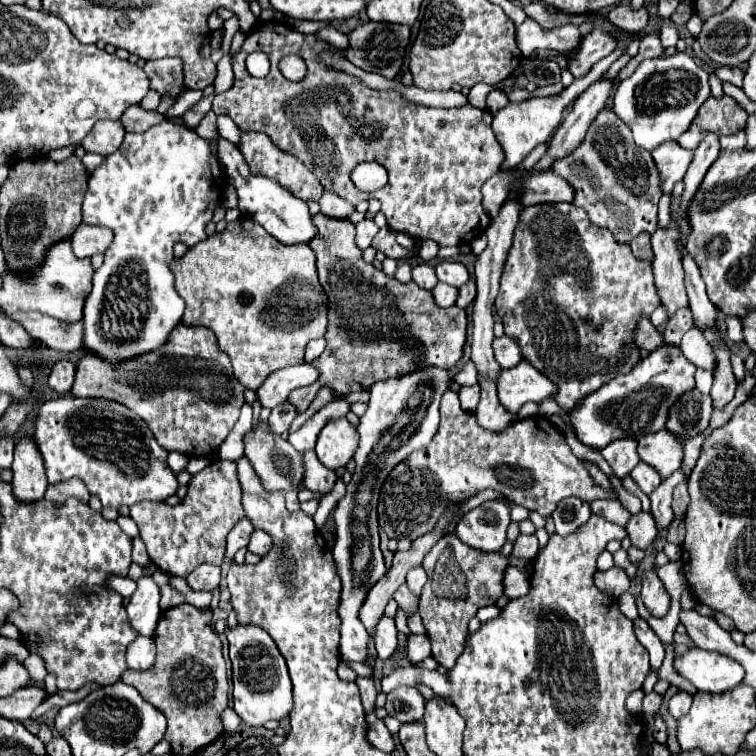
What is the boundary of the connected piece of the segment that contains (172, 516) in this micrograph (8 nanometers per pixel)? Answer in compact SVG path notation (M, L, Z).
M212 461L204 471L190 481L188 495L180 505L166 505L156 501L142 501L130 507L130 517L140 529L140 537L148 549L152 563L168 575L186 577L202 563L222 565L226 551L226 535L245 517L240 481L234 461Z

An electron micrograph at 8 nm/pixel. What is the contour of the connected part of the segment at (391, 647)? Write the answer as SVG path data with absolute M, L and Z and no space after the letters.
M382 615L374 629L374 647L376 647L378 659L384 661L396 651L396 645L398 645L396 635L398 635L398 631L396 631L394 619L388 615Z

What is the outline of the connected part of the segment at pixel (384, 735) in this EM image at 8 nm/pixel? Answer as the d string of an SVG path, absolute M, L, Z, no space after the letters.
M368 713L366 723L368 723L368 741L370 741L370 745L384 751L384 753L392 753L394 751L394 739L392 739L390 731L386 729L384 721L380 721L374 713Z

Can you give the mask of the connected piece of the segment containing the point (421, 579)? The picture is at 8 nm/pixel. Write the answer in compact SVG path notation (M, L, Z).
M418 565L416 569L410 569L410 573L406 575L406 585L408 585L409 589L412 589L416 595L420 595L420 591L422 591L425 583L426 571L424 571L422 565Z

